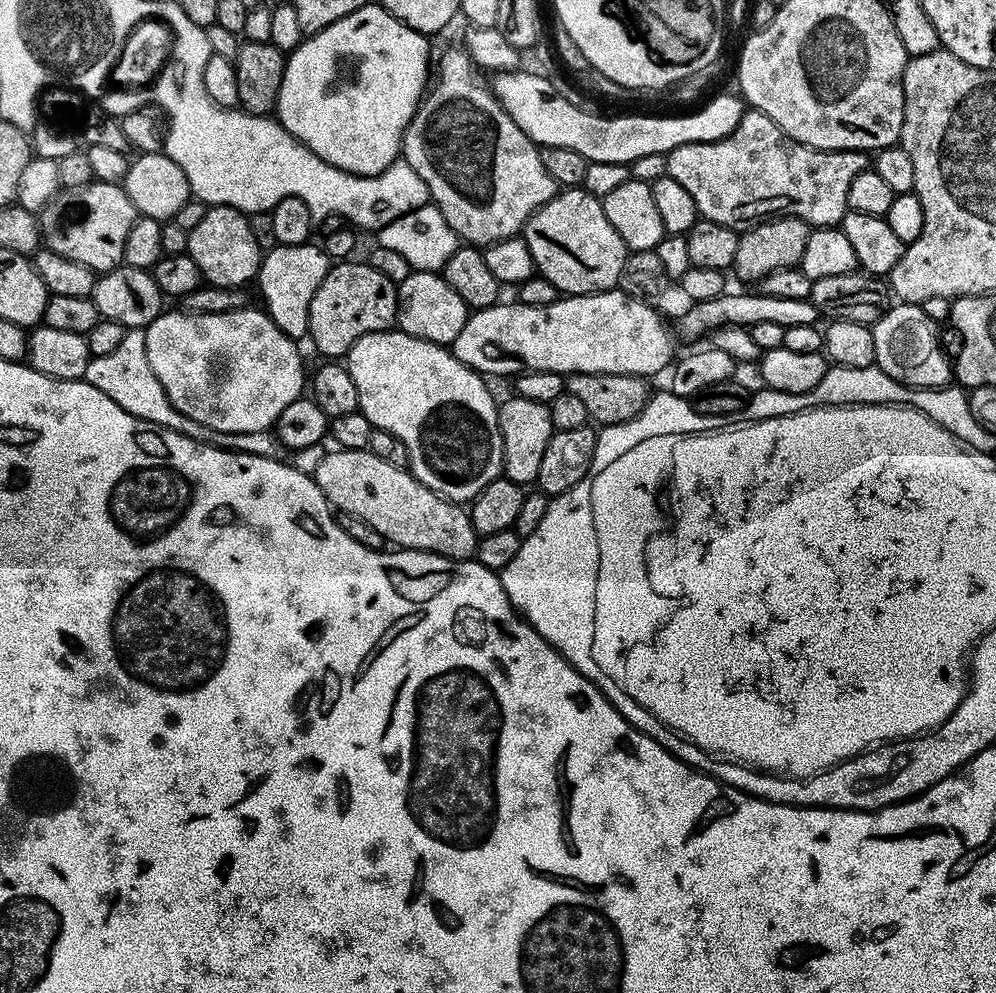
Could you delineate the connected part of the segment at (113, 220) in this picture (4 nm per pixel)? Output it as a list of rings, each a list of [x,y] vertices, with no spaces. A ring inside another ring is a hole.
[[[93,182],[85,188],[66,188],[52,196],[50,202],[46,202],[46,206],[40,209],[40,238],[43,247],[54,254],[62,254],[62,258],[70,258],[70,262],[82,262],[82,266],[91,268],[97,274],[103,274],[124,264],[126,234],[130,234],[130,226],[134,226],[137,215],[134,202],[130,202],[120,184]]]

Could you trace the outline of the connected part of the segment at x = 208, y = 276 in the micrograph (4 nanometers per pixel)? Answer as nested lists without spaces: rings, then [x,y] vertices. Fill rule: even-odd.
[[[209,207],[206,218],[188,233],[187,255],[194,258],[201,277],[213,288],[243,289],[257,279],[262,249],[254,242],[252,221],[237,208]]]

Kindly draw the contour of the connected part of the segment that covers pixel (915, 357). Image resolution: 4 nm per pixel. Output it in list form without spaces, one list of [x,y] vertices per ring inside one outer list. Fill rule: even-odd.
[[[896,302],[888,311],[878,318],[878,322],[871,325],[874,334],[874,358],[876,367],[881,368],[890,378],[894,378],[903,384],[909,384],[912,388],[947,388],[953,383],[952,365],[949,357],[944,357],[944,348],[940,345],[940,336],[936,333],[937,321],[931,320],[918,304],[906,304]]]

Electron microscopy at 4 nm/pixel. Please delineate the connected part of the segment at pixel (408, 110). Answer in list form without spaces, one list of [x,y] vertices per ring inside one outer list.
[[[366,2],[361,8],[354,10],[354,14],[350,14],[330,26],[326,26],[326,30],[315,32],[314,35],[307,37],[301,42],[292,52],[287,53],[284,61],[282,86],[280,87],[280,93],[276,99],[276,107],[274,109],[275,119],[279,120],[280,125],[294,139],[300,140],[311,152],[318,154],[318,158],[322,158],[327,164],[333,164],[336,168],[341,168],[347,172],[353,172],[356,176],[376,176],[382,170],[389,168],[401,155],[404,131],[408,128],[408,123],[414,118],[420,101],[426,95],[426,89],[430,84],[430,72],[428,76],[428,44],[430,44],[429,37],[420,32],[410,30],[410,26],[398,22],[398,18],[391,16],[379,3]]]

